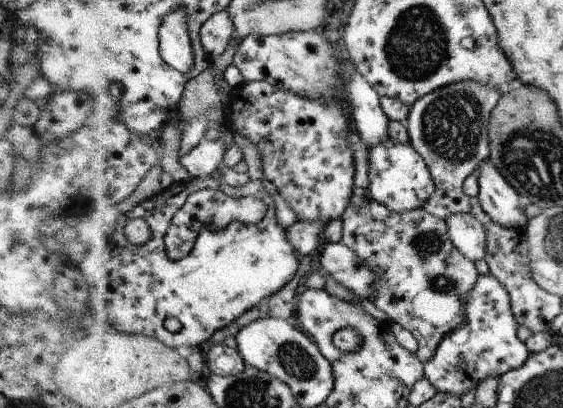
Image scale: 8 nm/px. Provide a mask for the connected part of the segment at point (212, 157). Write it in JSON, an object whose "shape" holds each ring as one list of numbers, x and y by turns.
{"shape":[[204,139,189,155,179,157,179,162,195,179,209,179,222,167,227,153,227,143,223,139,209,141]]}

